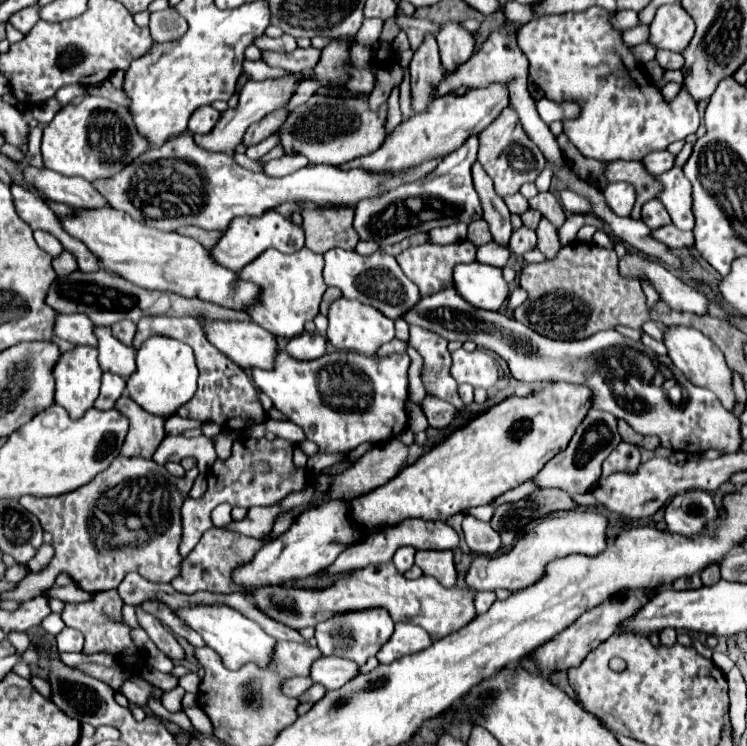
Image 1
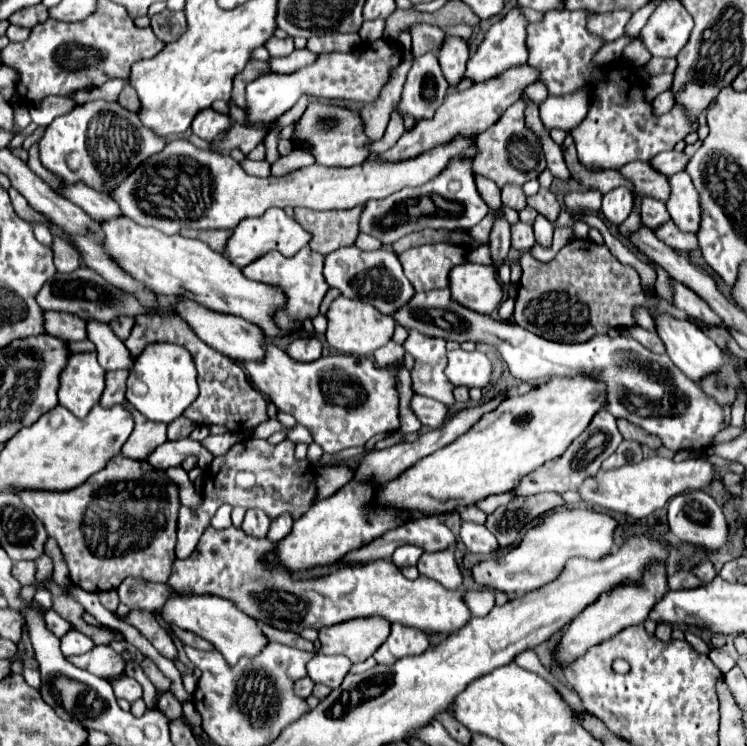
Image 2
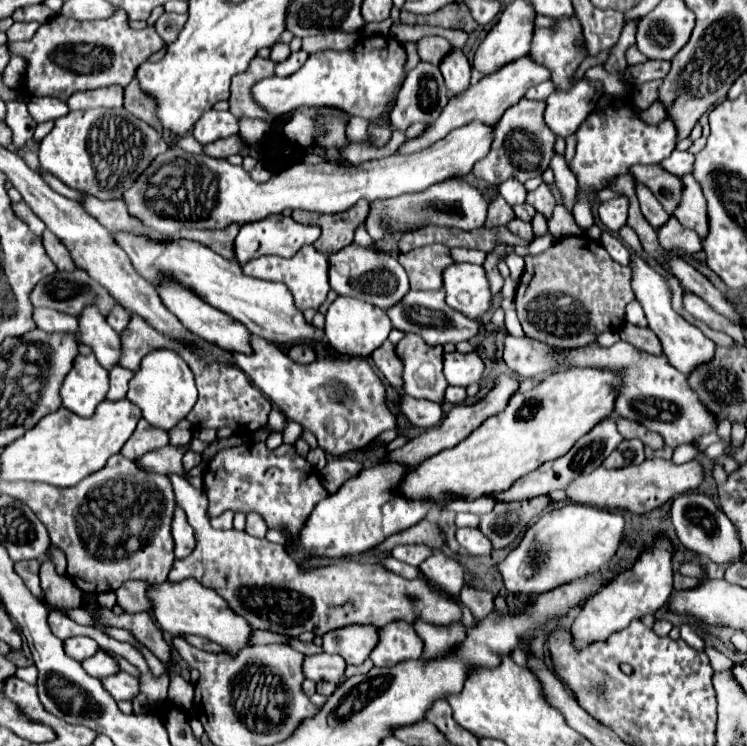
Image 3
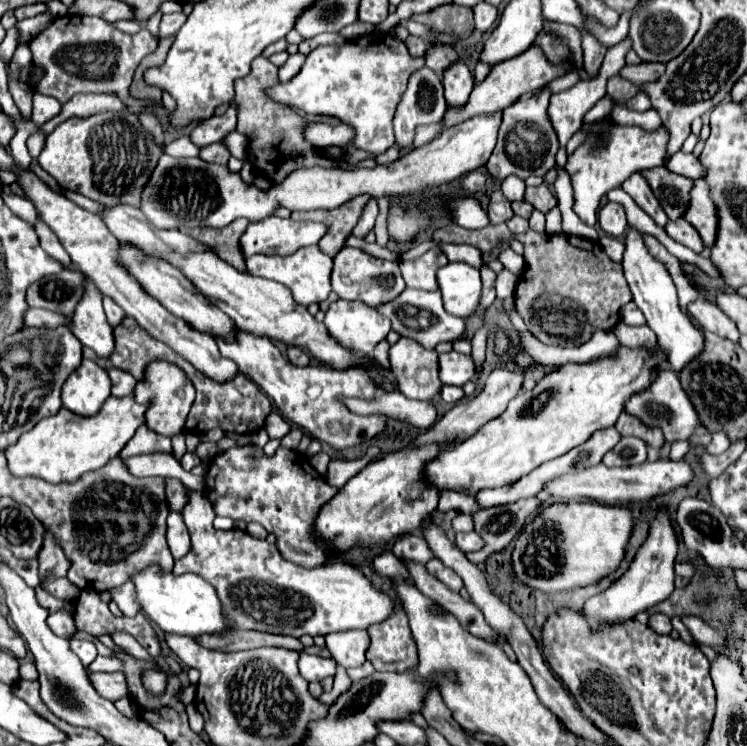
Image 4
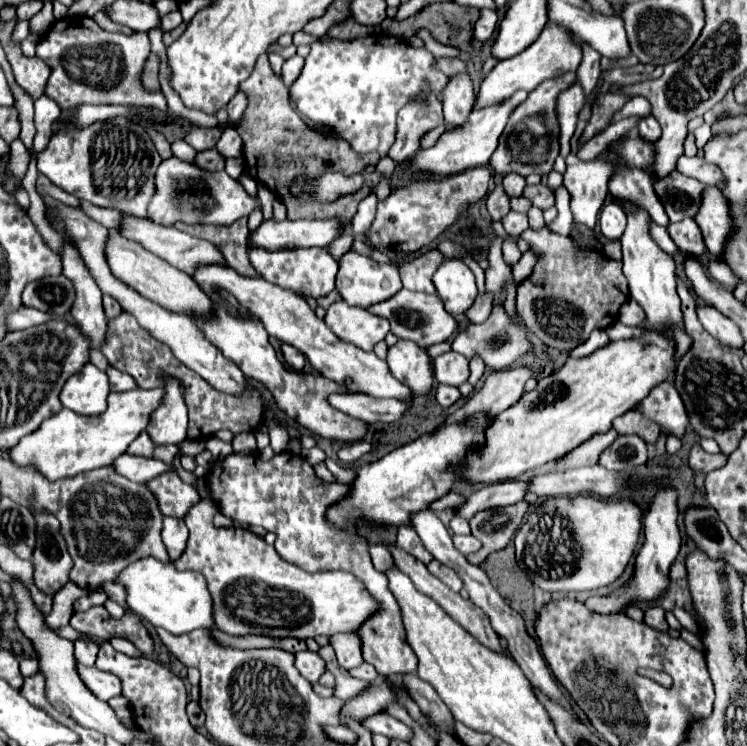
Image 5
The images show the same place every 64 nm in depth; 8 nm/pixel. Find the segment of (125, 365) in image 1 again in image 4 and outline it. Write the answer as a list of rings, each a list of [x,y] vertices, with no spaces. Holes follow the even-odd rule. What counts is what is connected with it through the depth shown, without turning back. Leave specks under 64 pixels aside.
[[[86,278],[84,294],[74,310],[72,332],[84,346],[92,348],[100,358],[108,358],[112,354],[114,348],[112,326],[106,322],[102,310],[102,292],[90,278]]]

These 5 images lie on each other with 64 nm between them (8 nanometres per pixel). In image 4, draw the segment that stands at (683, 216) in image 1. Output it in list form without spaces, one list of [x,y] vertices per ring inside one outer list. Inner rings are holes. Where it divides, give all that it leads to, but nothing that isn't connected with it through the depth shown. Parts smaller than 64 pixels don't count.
[[[694,180],[692,208],[688,208],[686,220],[700,232],[706,248],[712,248],[718,232],[718,208],[710,198],[710,186],[704,180]]]

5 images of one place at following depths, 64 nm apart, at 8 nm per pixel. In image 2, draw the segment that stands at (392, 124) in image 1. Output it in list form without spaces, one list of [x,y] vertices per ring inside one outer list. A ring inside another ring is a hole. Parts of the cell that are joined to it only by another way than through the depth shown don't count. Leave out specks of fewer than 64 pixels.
[[[396,104],[391,114],[390,122],[386,127],[386,132],[384,133],[383,137],[378,142],[374,142],[374,144],[371,143],[368,146],[370,154],[384,153],[385,151],[389,150],[404,133],[404,121],[400,114],[398,114],[397,106],[398,104]]]

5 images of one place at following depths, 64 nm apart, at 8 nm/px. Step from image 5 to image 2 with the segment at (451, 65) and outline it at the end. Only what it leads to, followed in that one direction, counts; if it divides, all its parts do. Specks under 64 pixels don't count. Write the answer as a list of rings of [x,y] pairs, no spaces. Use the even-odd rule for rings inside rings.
[[[430,24],[412,26],[412,54],[422,56],[426,52],[438,52],[444,44],[444,32]]]

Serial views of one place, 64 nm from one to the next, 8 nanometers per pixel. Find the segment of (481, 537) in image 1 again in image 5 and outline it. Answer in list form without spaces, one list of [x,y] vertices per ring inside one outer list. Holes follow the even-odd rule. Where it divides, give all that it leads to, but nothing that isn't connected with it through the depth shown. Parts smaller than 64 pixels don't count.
[[[472,534],[470,536],[454,536],[454,548],[460,554],[468,556],[468,554],[472,554],[472,552],[476,552],[480,548],[480,542],[476,542],[476,538]]]

